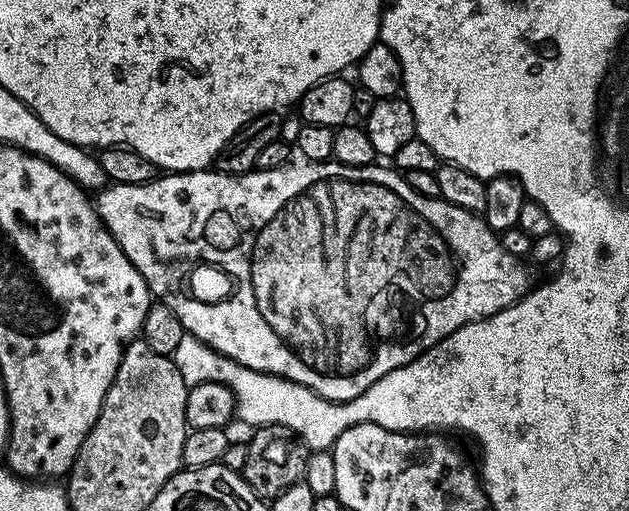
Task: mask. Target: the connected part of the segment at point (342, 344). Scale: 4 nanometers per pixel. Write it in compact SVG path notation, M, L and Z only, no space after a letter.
M337 161L296 163L271 171L255 169L240 176L207 169L166 173L140 185L110 183L97 192L98 215L108 233L112 233L116 245L124 249L124 257L128 257L128 261L132 261L132 265L136 265L144 277L151 296L157 302L168 305L168 309L180 317L180 325L188 335L195 335L214 351L248 369L278 375L281 379L304 385L321 399L328 399L332 403L347 403L349 399L360 397L360 393L380 381L380 377L392 373L392 369L411 363L417 355L424 354L456 329L511 307L531 290L530 271L525 267L527 264L504 249L499 232L492 230L481 214L460 209L460 205L452 205L440 197L429 199L416 193L407 185L405 178L389 166L349 167Z

